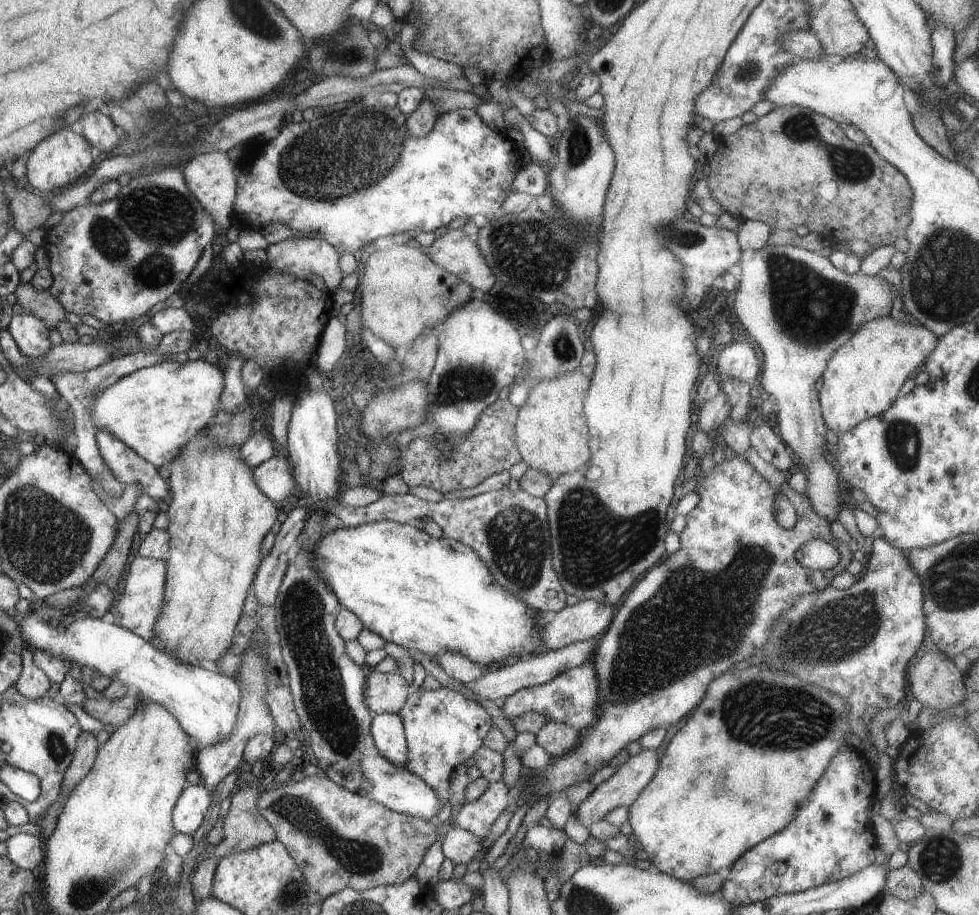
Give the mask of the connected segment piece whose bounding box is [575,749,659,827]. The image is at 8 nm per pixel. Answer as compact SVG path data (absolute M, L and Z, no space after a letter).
M642 749L635 756L630 757L626 762L620 765L620 769L608 781L603 782L589 794L575 810L575 817L584 826L589 827L594 822L598 822L618 807L629 807L636 797L646 788L646 785L652 780L659 767L659 760L656 751Z

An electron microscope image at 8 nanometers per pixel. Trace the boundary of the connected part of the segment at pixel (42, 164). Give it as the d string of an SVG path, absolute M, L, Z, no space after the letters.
M64 126L31 150L26 161L26 178L30 186L34 186L36 190L44 192L43 194L50 194L54 188L62 190L68 187L70 182L78 181L80 176L84 176L92 168L92 164L94 164L94 158L90 152L90 142L82 135L68 131Z

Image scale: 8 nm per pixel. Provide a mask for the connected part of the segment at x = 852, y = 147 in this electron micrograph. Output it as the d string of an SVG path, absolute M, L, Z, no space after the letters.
M788 105L785 107L776 107L767 115L759 117L754 123L743 124L743 127L729 136L717 136L717 149L710 162L710 174L708 186L712 193L712 198L721 206L723 212L728 212L738 221L762 221L772 229L794 230L797 226L806 226L810 233L822 234L834 242L842 240L859 240L868 242L872 248L880 248L886 244L895 245L898 238L906 238L909 224L911 223L911 202L913 199L913 190L909 185L908 179L895 166L892 166L887 160L880 158L880 155L870 144L859 145L852 142L843 131L841 124L827 116L818 114L813 110Z

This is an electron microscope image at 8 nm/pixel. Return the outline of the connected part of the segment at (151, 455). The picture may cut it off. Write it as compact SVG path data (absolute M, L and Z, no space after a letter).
M203 358L184 363L156 363L130 373L97 393L91 405L92 416L98 431L110 431L159 469L216 421L220 412L217 402L224 387L223 371Z

